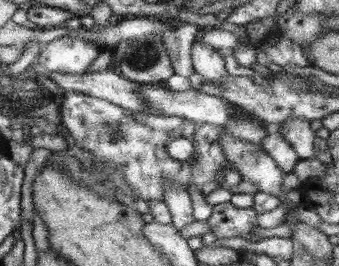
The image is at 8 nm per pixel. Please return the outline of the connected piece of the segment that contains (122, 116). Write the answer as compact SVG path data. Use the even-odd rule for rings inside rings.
M71 91L65 92L60 108L61 122L77 146L92 152L98 164L104 164L104 160L116 164L116 172L122 172L124 180L130 185L132 196L137 194L146 202L164 202L165 181L162 178L167 177L178 180L186 191L189 190L189 184L194 183L196 189L206 197L219 188L216 172L230 167L230 161L220 145L221 133L226 130L225 126L198 124L193 142L194 161L180 161L168 155L166 146L171 139L169 132L149 128L139 121L138 114L133 114L112 102Z

